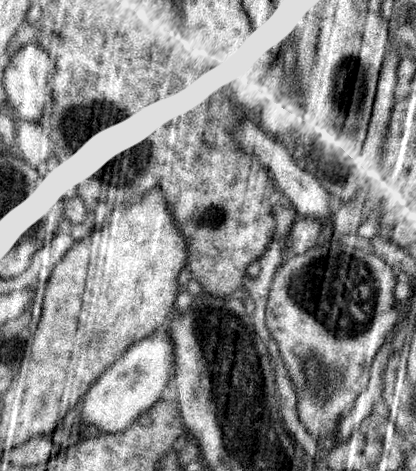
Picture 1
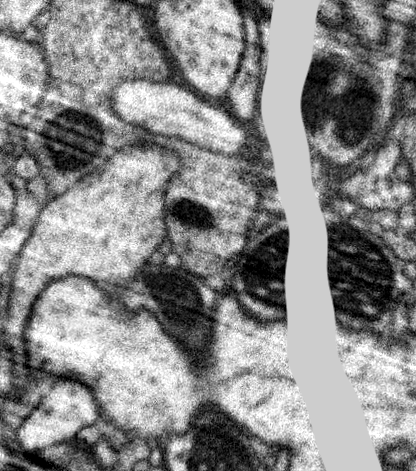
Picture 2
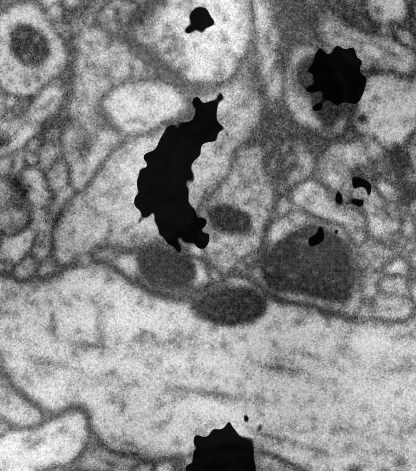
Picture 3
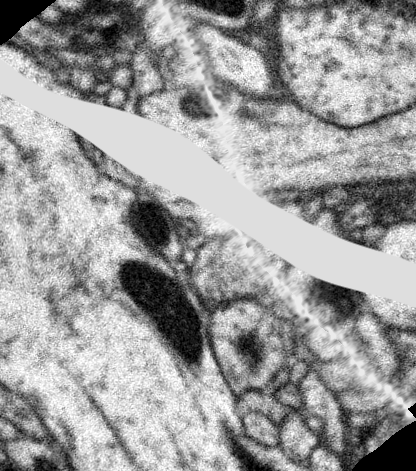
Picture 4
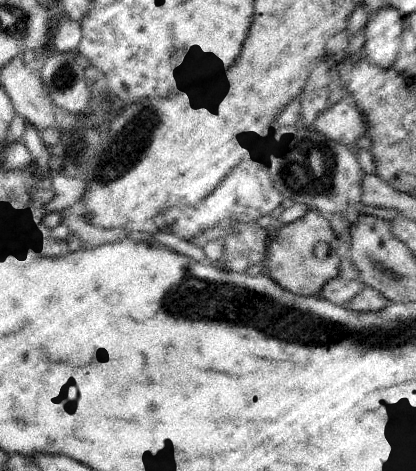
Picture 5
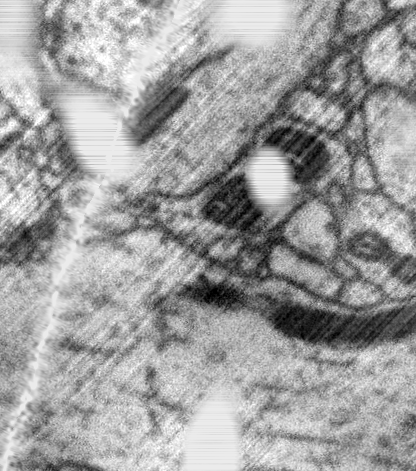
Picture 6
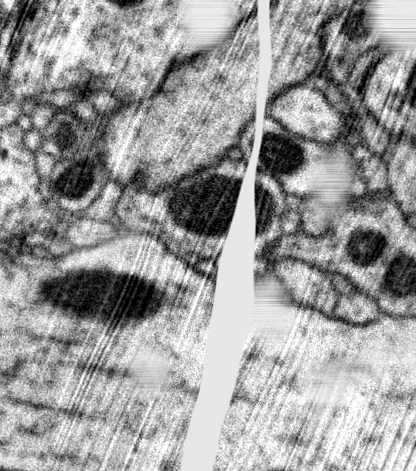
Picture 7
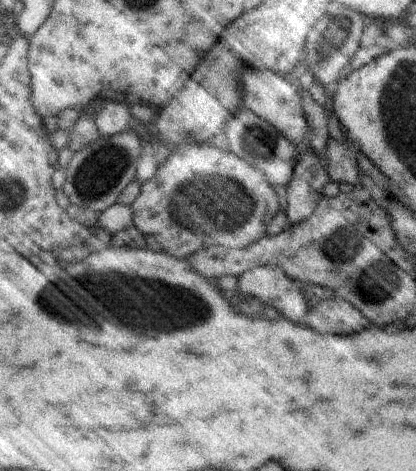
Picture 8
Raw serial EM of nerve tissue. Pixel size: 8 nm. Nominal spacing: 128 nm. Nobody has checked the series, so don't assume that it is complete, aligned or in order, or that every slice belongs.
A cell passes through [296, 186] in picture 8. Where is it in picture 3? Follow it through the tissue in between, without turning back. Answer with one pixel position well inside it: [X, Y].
[305, 260]

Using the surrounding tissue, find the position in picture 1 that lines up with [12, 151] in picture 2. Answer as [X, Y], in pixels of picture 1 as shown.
[27, 142]

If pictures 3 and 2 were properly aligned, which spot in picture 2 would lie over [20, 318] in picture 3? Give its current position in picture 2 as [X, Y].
[2, 320]

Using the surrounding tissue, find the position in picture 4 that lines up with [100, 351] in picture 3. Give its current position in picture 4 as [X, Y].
[44, 252]

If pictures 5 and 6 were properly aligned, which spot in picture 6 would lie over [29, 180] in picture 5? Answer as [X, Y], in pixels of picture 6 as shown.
[26, 187]

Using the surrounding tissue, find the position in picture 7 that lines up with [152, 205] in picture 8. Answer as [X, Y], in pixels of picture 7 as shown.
[137, 204]

